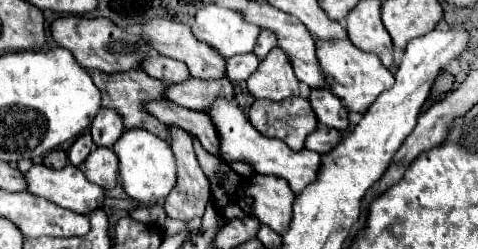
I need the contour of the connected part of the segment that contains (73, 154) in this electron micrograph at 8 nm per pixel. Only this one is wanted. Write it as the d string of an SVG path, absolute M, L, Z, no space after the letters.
M83 133L83 135L71 145L71 149L69 149L69 161L71 161L73 165L81 165L93 149L95 149L95 143L93 143L91 135L89 135L89 133Z

